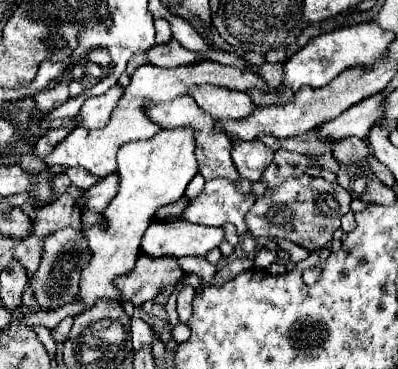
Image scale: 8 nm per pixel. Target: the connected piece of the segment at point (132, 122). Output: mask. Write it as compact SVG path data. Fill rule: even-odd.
M199 60L195 64L189 66L177 66L177 68L159 68L153 64L143 64L139 66L133 74L131 74L131 84L125 88L119 104L115 106L111 120L107 122L107 126L97 128L97 130L87 130L87 128L73 128L73 132L61 140L53 152L47 156L47 164L49 166L63 166L63 168L71 168L71 166L81 166L85 170L89 170L93 176L105 178L109 174L113 174L117 170L117 160L115 154L121 148L121 144L131 142L131 140L145 140L151 138L161 126L157 122L153 122L147 114L145 108L149 104L157 104L163 100L173 100L177 96L183 96L189 92L191 86L197 84L213 84L213 86L223 86L229 90L239 90L239 92L249 92L249 90L261 90L261 92L279 92L279 88L271 88L261 76L257 76L251 70L241 70L235 66L223 66L219 62L213 60Z

